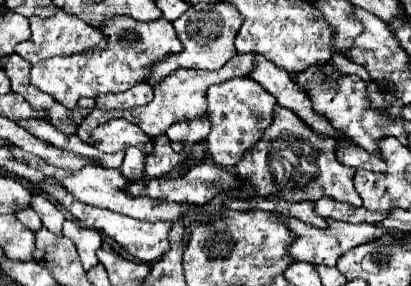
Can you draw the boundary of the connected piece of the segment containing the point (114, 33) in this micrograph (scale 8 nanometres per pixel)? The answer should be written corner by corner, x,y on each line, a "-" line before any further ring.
114,17
112,21
108,21
108,25
102,27
102,31
108,39
108,49
44,59
32,67
32,85
52,95
56,101
60,101
60,105
74,109
80,97
98,97
104,93
128,91
136,83
142,83
150,77
150,67
154,63
162,61
166,55
180,53
184,49
184,45
176,37
172,23
164,19
142,23
130,17

